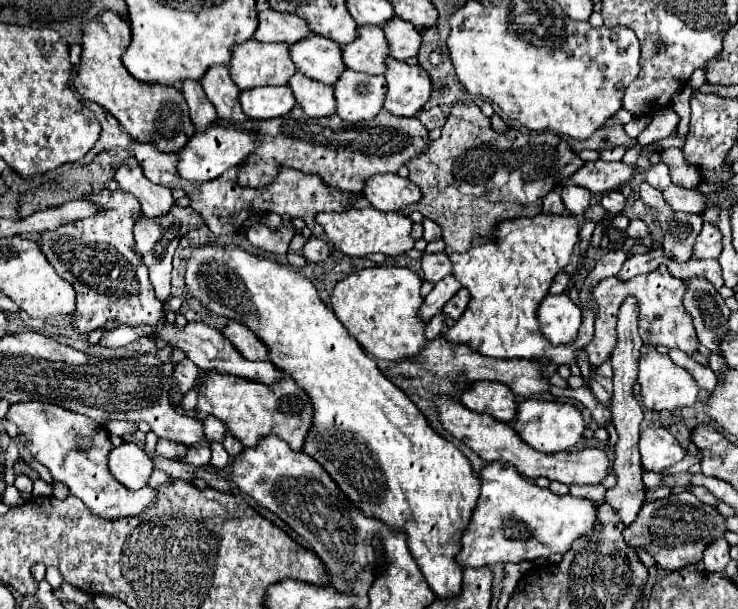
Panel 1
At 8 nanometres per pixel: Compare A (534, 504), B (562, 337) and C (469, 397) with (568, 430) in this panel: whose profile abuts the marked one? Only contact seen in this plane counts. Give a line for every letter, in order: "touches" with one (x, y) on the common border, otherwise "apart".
A: apart
B: apart
C: touches (515, 413)

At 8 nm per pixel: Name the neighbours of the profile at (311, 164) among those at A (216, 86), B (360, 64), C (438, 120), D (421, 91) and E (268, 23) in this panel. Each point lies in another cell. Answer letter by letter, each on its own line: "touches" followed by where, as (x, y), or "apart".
A: touches (232, 121)
B: apart
C: touches (422, 124)
D: touches (397, 114)
E: apart

